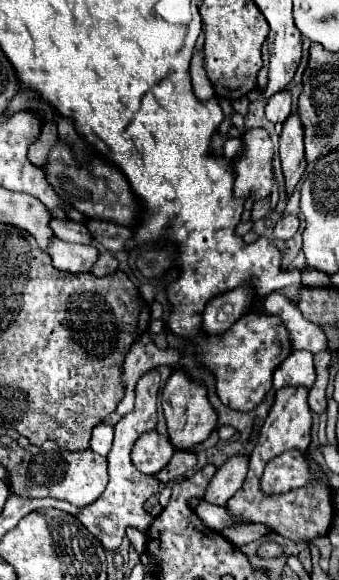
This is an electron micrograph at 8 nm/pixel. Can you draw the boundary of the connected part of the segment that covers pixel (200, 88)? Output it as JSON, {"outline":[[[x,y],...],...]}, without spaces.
{"outline":[[[199,47],[195,53],[193,53],[193,59],[191,59],[191,81],[193,81],[193,91],[199,99],[211,99],[215,95],[213,91],[213,85],[205,73],[205,67],[203,67],[203,47]]]}

